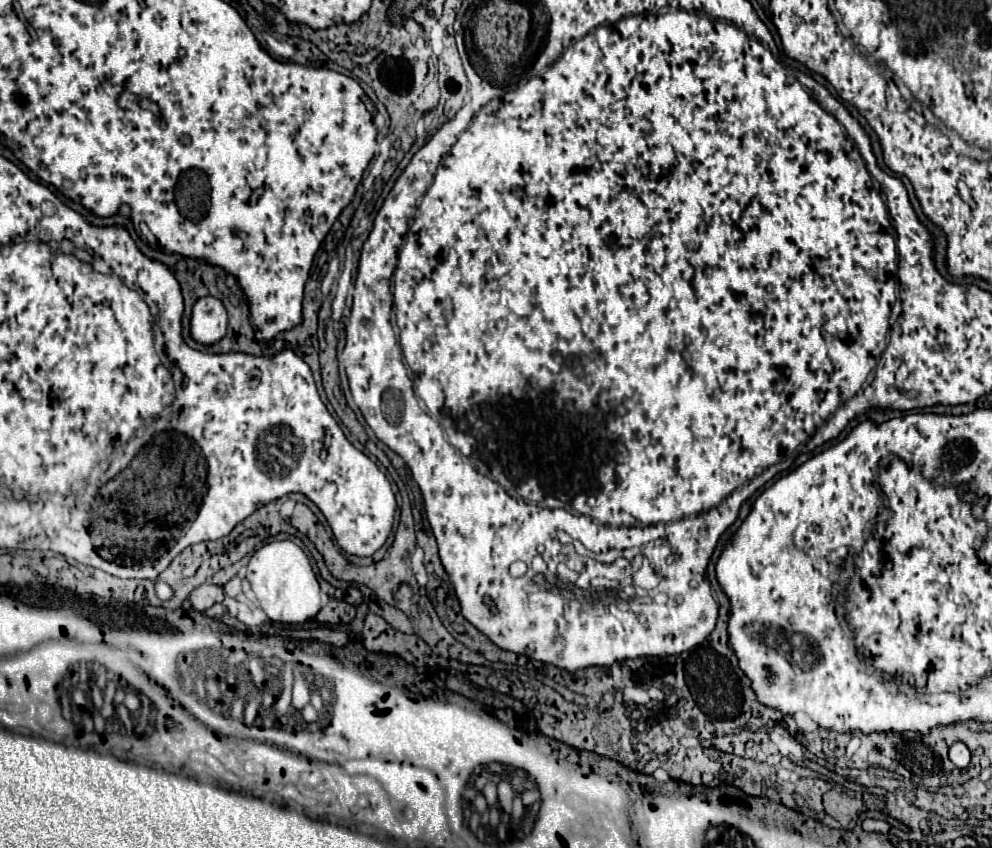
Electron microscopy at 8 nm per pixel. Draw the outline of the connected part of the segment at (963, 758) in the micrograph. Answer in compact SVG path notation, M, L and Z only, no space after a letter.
M955 742L955 744L949 748L949 758L951 758L959 768L967 768L969 762L971 762L971 752L969 752L969 748L967 748L963 742Z

